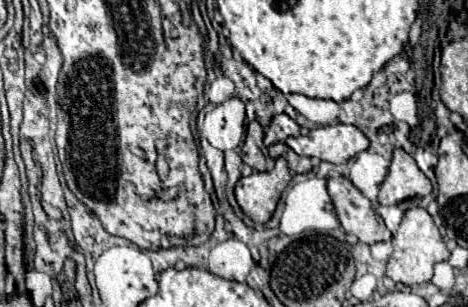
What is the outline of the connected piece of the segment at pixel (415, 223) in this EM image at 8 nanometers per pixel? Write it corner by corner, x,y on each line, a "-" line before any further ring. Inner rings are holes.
413,206
405,212
399,228
393,232
393,254
387,262
387,276
393,282
401,282
405,286
423,284
429,282
433,276
433,266
441,260
449,258
449,250
439,234
439,228
435,226
433,218
425,208

